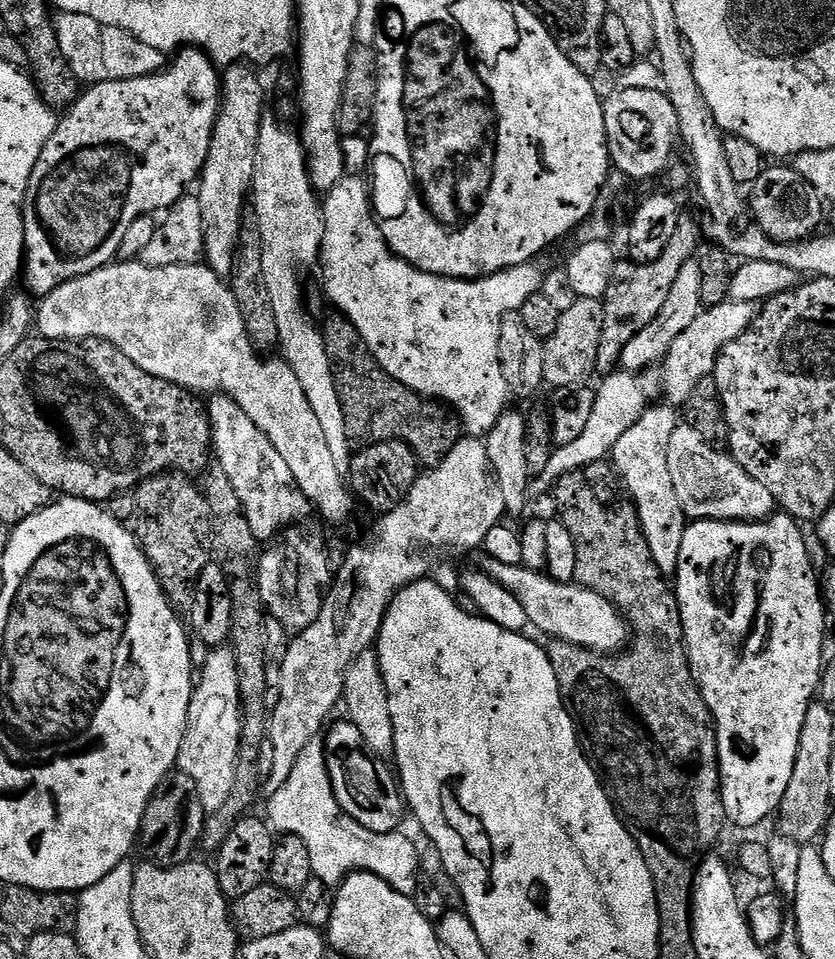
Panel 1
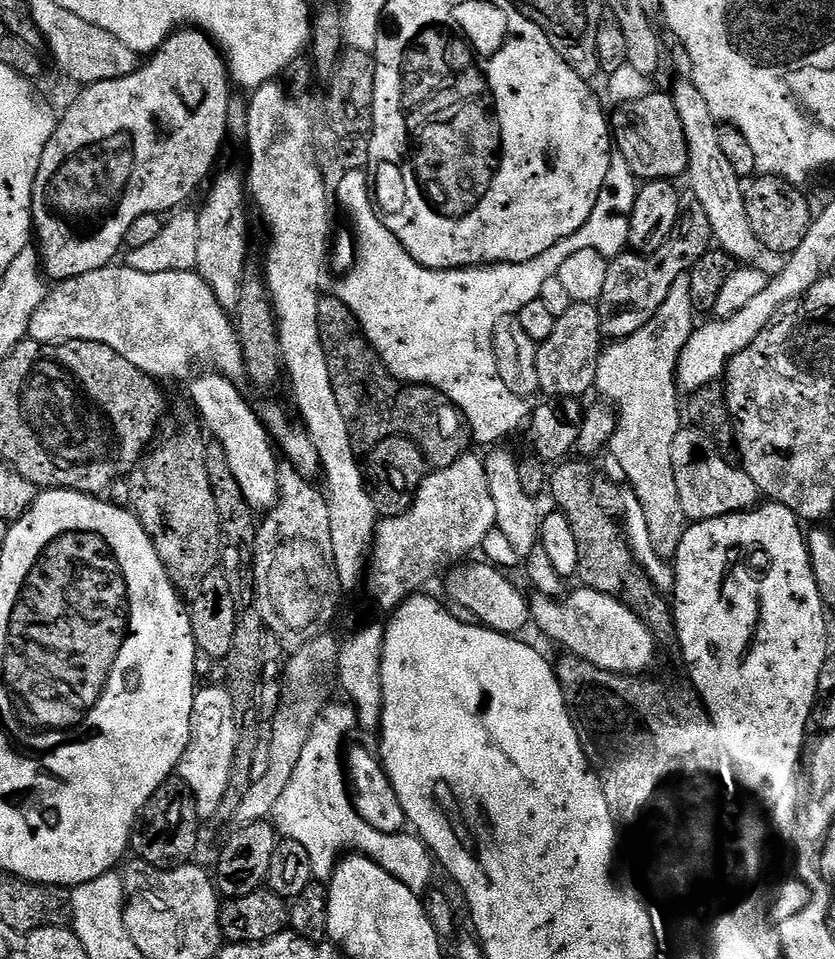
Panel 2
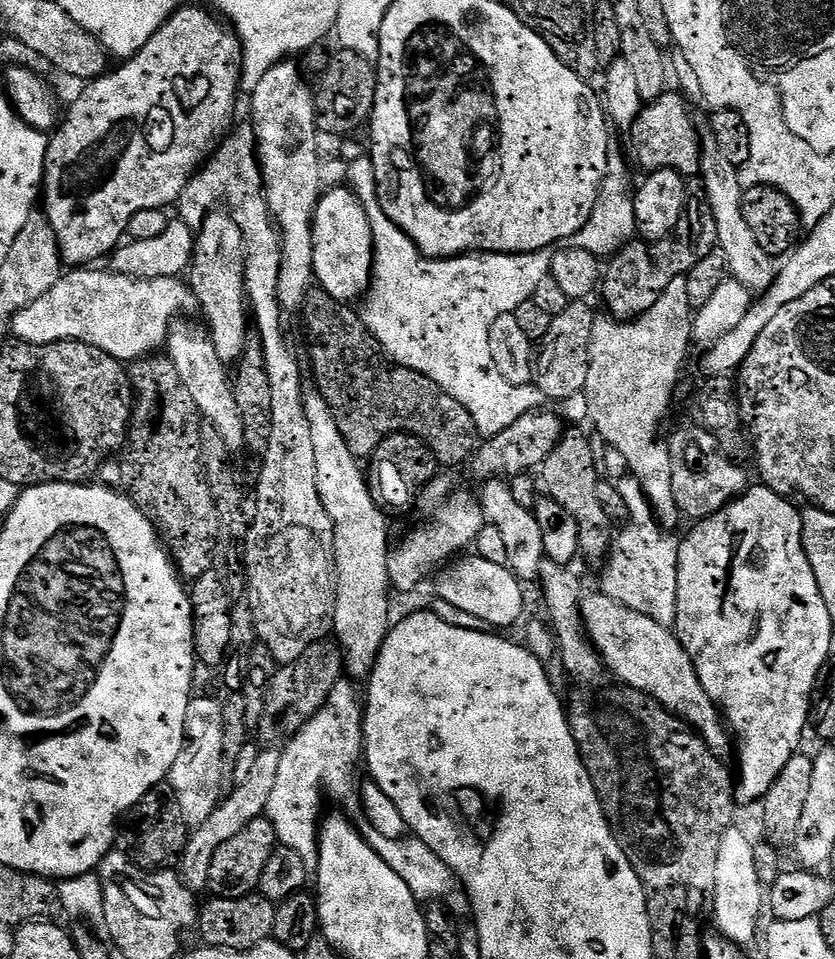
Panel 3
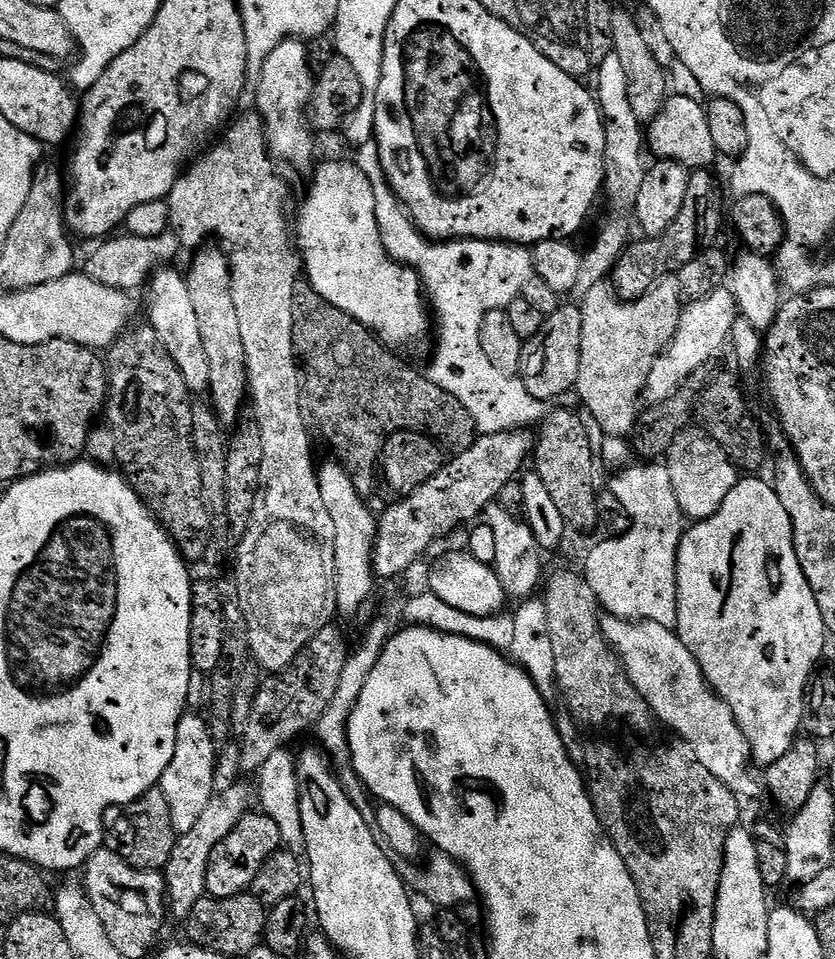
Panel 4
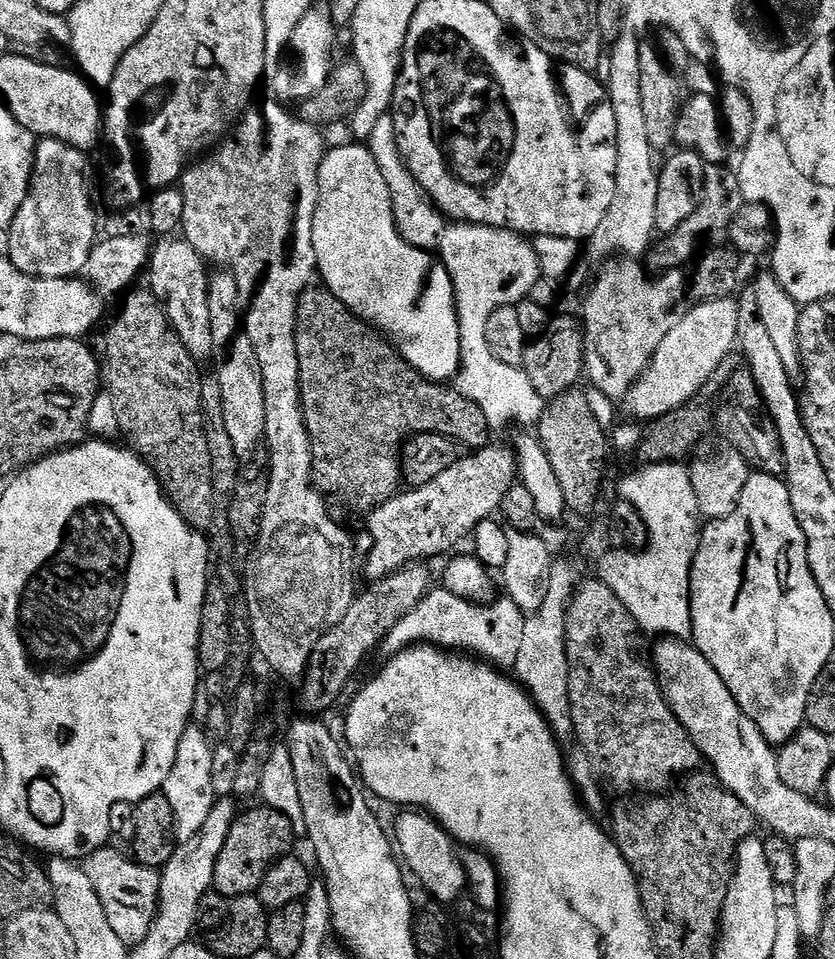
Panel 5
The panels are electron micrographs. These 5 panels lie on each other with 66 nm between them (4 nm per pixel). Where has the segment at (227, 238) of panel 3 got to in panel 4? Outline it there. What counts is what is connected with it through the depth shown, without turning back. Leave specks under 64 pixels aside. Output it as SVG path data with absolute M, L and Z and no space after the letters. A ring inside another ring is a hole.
M204 246L195 254L192 265L186 271L187 290L190 302L198 317L206 358L210 362L209 395L214 400L214 414L219 425L226 430L235 429L248 391L248 373L245 366L245 347L242 344L237 311L232 292L232 270L229 254L223 247ZM244 400L244 401L243 401Z

